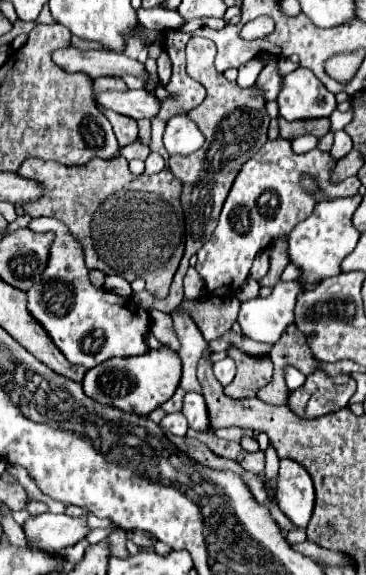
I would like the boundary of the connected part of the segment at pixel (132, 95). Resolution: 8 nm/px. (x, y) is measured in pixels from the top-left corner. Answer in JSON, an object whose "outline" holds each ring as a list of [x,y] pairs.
{"outline":[[[125,90],[125,92],[103,92],[97,96],[97,102],[123,116],[139,118],[153,118],[161,108],[161,100],[149,90]]]}

